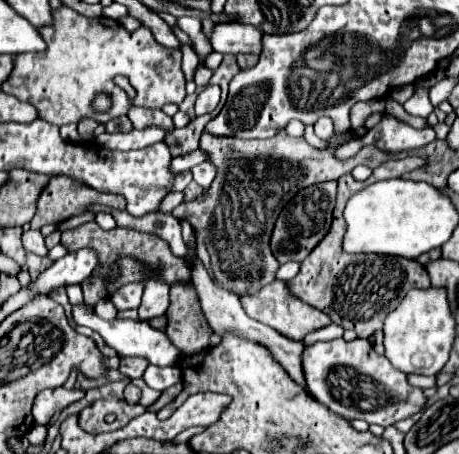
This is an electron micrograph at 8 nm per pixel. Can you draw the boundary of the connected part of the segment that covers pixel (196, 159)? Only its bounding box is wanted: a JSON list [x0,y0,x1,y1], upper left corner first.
[171,148,207,172]

